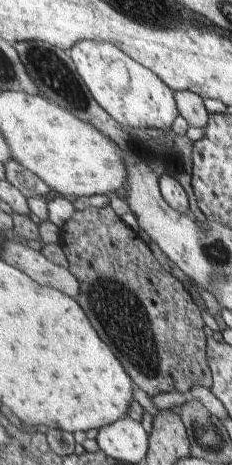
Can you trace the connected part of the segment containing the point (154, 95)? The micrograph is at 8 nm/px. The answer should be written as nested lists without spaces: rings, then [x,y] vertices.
[[[80,40],[69,53],[85,85],[102,108],[121,125],[140,129],[161,128],[164,132],[172,130],[180,115],[175,91],[152,69],[146,68],[113,43],[104,41]]]

